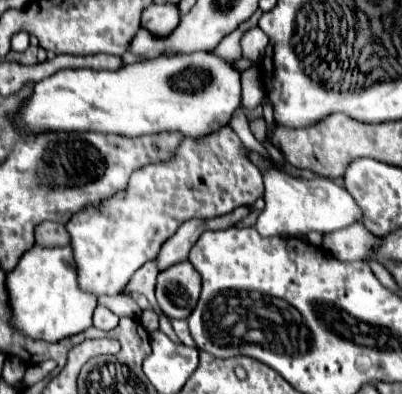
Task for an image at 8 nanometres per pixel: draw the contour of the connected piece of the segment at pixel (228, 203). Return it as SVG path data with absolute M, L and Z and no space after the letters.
M223 125L219 131L209 133L207 137L187 137L179 145L173 159L147 165L135 171L129 179L127 191L119 193L111 201L105 201L101 207L87 207L85 211L71 217L67 231L71 235L73 259L77 265L79 287L93 295L119 295L133 273L149 259L155 259L161 245L179 229L187 219L211 219L215 215L231 213L235 207L253 205L263 195L263 177L259 169L247 159L245 147L229 125Z

